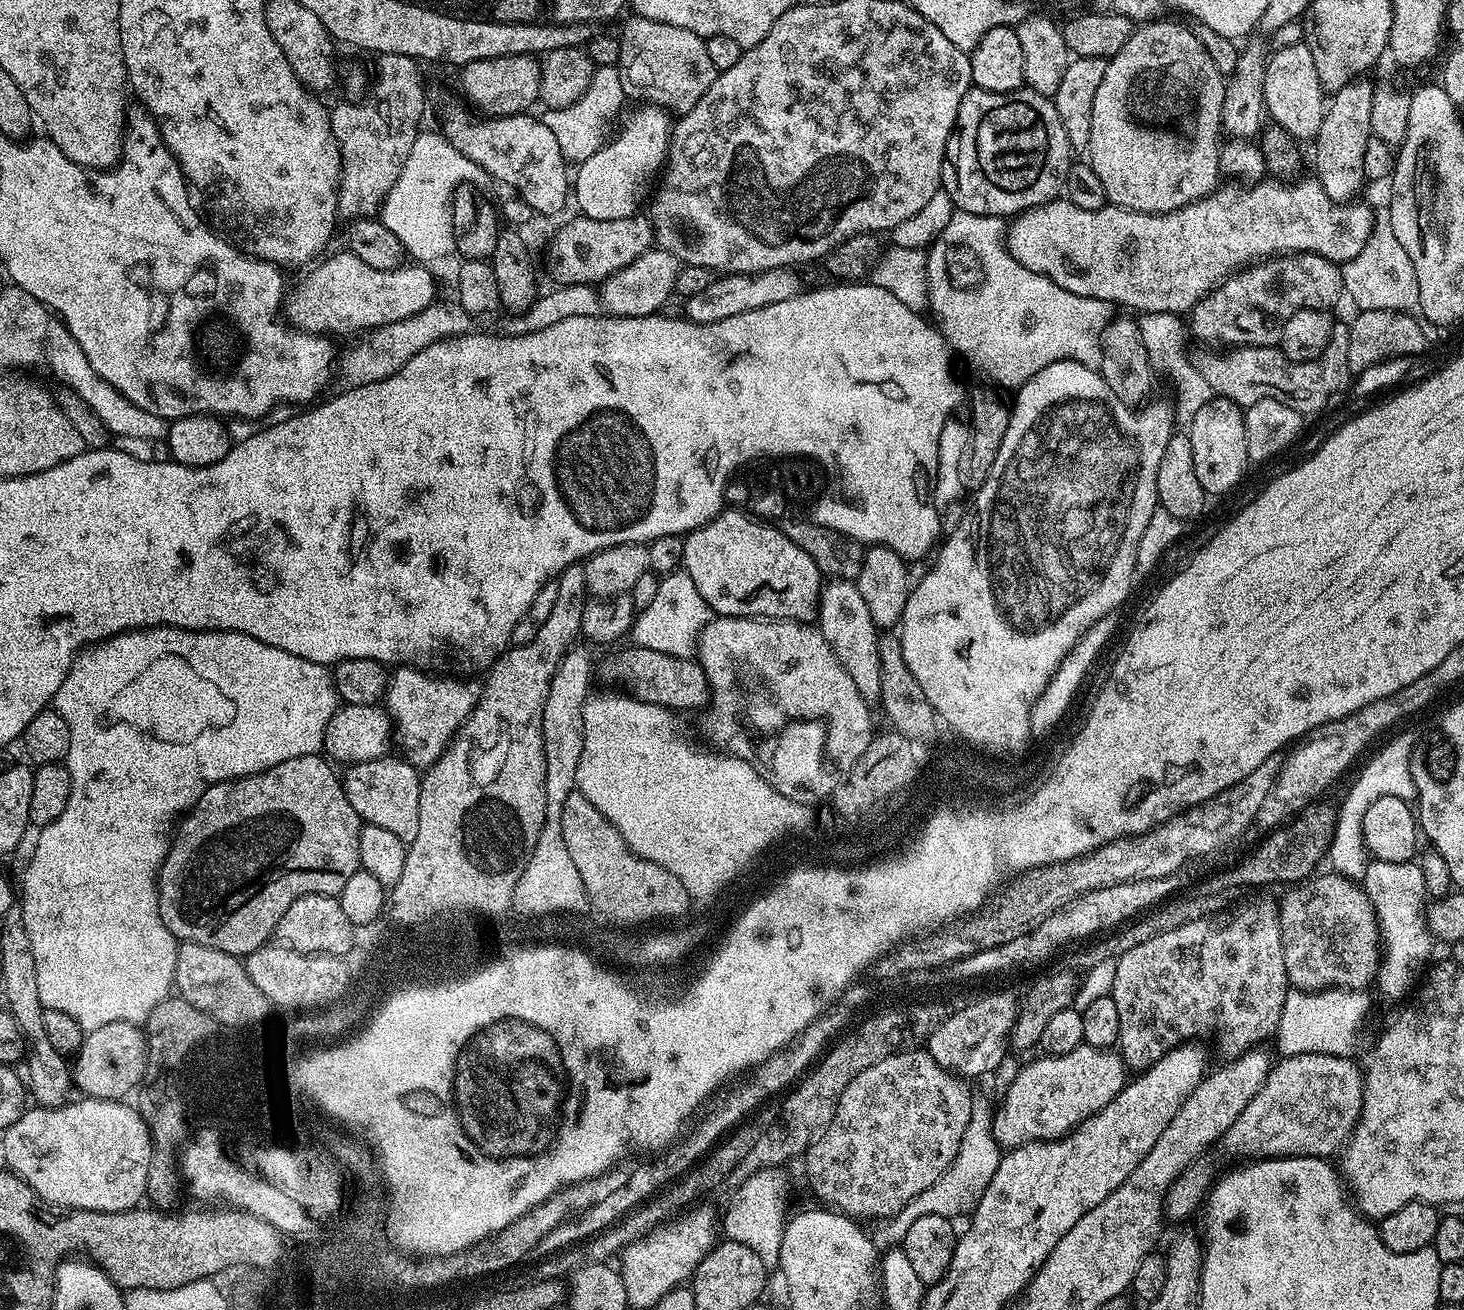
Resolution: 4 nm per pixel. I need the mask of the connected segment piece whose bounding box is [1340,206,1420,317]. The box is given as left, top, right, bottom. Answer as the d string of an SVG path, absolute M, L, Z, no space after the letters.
M1387 206L1375 209L1372 233L1370 238L1366 238L1366 246L1362 246L1362 254L1347 260L1340 273L1347 299L1352 299L1359 311L1394 310L1407 316L1420 316L1418 274L1414 274L1414 262L1410 262L1410 254L1402 250L1402 242L1398 242L1394 226L1390 226L1390 210Z

